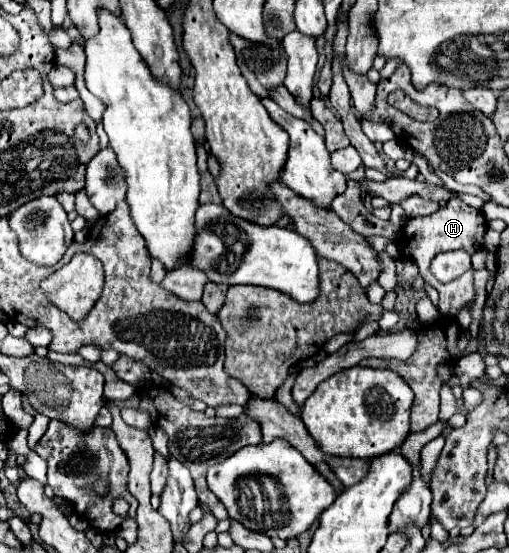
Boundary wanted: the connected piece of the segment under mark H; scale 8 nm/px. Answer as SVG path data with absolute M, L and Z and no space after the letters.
M450 199L444 207L440 207L432 215L418 215L410 217L404 227L396 235L396 245L400 249L400 255L408 261L414 261L416 265L430 265L436 253L442 251L454 251L464 249L468 253L474 253L482 249L484 245L484 233L486 233L486 217L482 211L466 205L460 199Z

